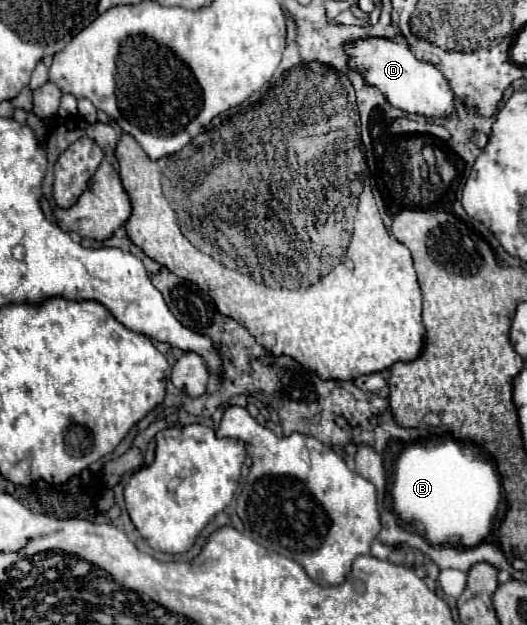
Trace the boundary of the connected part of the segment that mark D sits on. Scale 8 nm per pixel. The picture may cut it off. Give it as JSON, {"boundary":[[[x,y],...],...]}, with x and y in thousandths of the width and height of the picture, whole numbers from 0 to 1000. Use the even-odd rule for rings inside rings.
{"boundary":[[[765,58],[681,61],[670,67],[655,67],[651,83],[658,90],[662,109],[685,115],[693,134],[715,141],[742,170],[750,170],[765,179],[822,186],[822,189],[844,189],[860,179],[863,154],[860,154],[848,128],[837,122],[837,115],[829,109],[822,109],[810,99],[791,96],[776,83]]]}

